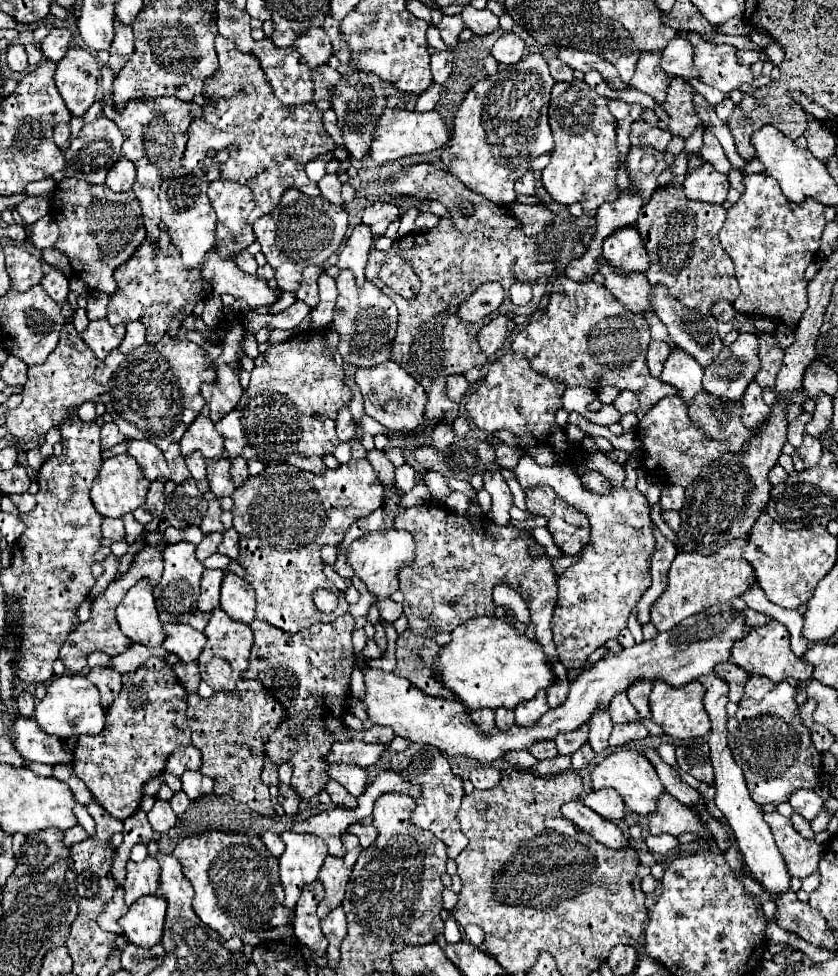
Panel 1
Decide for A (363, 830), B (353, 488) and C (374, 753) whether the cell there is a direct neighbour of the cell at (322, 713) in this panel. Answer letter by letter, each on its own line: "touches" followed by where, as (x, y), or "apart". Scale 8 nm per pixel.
A: apart
B: touches (302, 629)
C: touches (330, 749)

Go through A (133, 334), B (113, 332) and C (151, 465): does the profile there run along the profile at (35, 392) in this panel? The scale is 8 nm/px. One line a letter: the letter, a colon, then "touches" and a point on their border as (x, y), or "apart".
A: touches (131, 351)
B: touches (93, 352)
C: touches (148, 440)

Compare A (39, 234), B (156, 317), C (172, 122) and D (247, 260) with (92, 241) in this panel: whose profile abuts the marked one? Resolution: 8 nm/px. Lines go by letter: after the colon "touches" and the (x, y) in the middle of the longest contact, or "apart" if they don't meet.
A: touches (57, 227)
B: touches (124, 263)
C: touches (140, 205)
D: apart

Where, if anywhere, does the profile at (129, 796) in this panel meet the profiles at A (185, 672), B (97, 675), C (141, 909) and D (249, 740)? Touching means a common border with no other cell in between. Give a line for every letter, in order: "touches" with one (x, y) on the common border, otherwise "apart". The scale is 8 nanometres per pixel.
A: touches (179, 680)
B: touches (117, 694)
C: apart
D: touches (186, 719)

